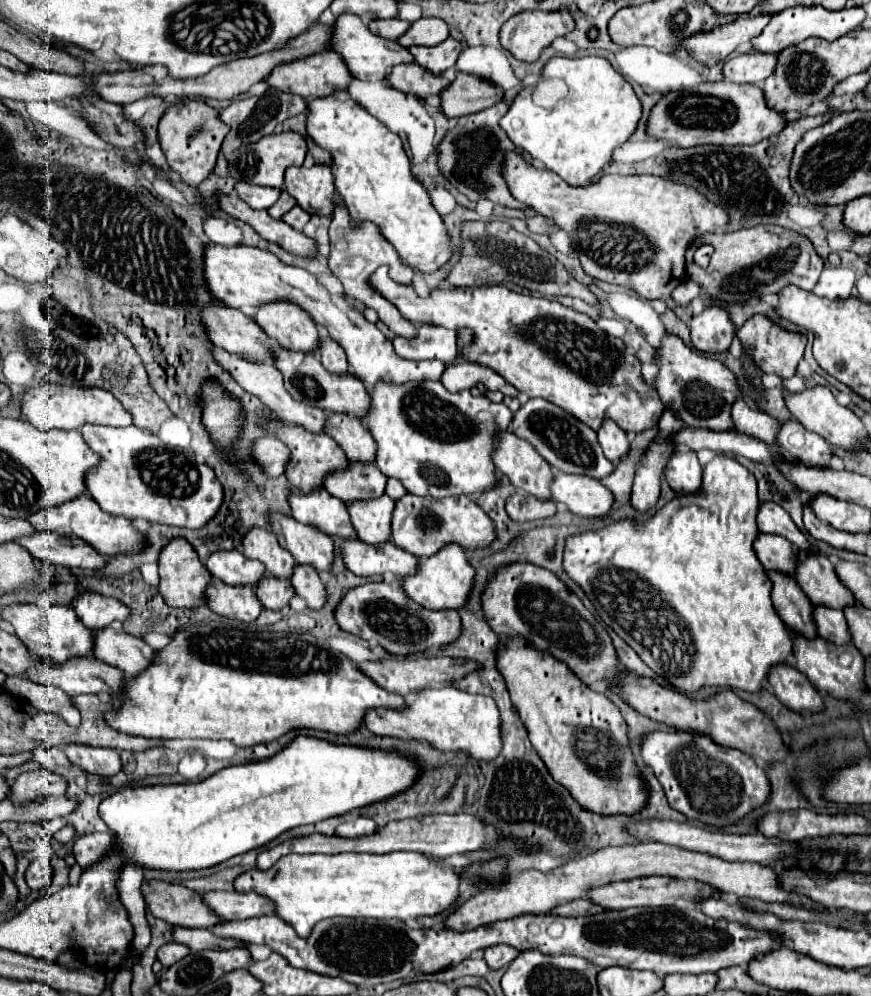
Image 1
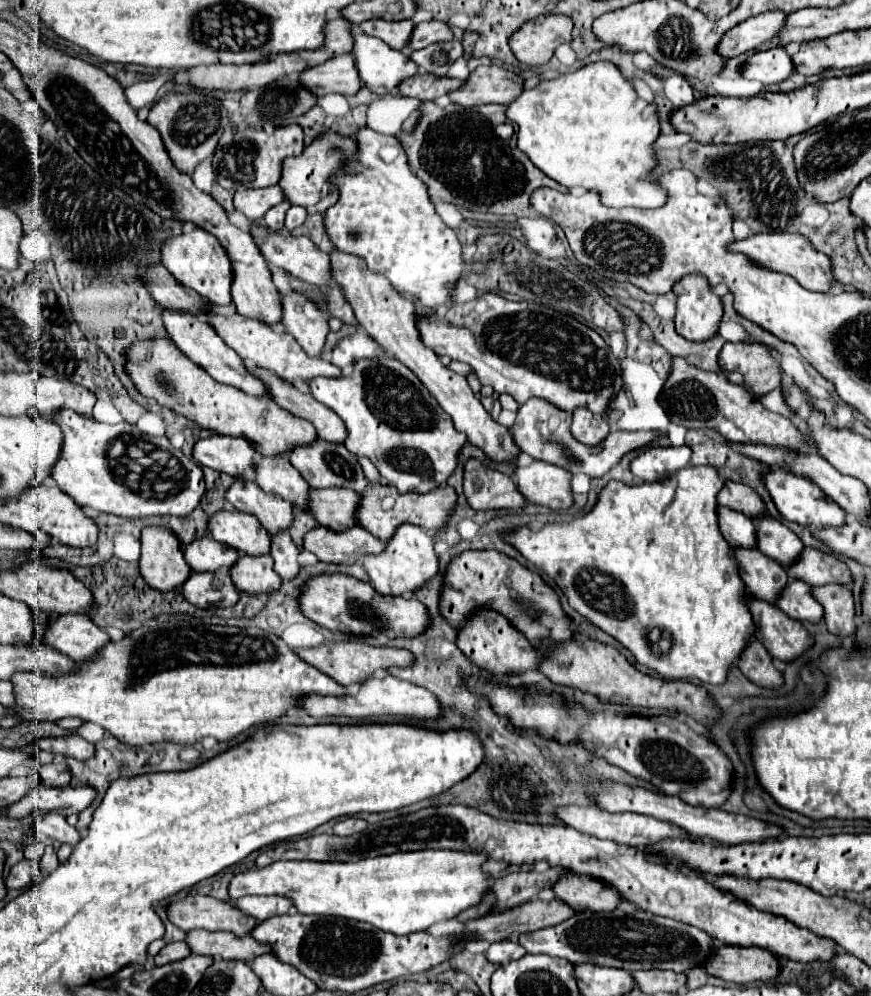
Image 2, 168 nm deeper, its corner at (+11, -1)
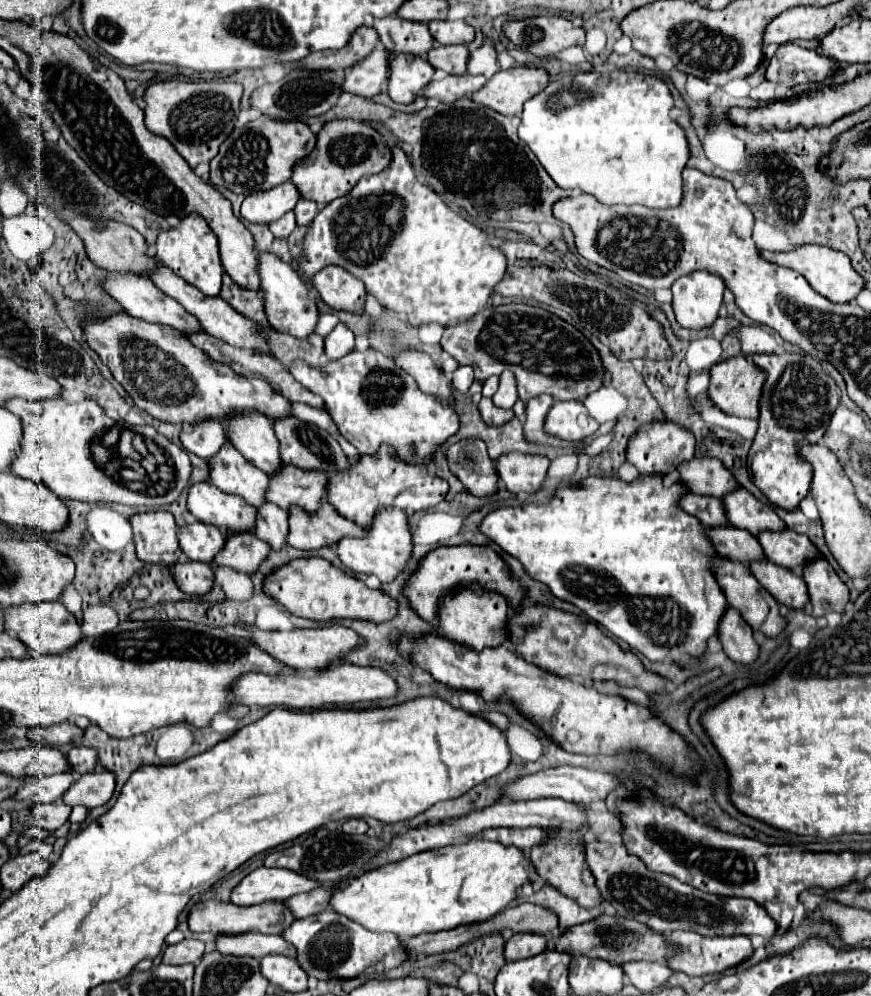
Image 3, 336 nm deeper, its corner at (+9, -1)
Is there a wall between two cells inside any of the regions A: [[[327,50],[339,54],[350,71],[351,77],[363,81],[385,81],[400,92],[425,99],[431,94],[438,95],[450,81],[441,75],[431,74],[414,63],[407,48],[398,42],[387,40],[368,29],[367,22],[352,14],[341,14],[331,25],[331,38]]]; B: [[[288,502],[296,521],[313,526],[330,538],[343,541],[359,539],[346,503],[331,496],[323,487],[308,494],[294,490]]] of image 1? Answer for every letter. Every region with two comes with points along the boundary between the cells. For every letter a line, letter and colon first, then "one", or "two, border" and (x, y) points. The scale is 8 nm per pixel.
A: two, border (413, 61), (396, 63), (385, 75), (385, 80)
B: one

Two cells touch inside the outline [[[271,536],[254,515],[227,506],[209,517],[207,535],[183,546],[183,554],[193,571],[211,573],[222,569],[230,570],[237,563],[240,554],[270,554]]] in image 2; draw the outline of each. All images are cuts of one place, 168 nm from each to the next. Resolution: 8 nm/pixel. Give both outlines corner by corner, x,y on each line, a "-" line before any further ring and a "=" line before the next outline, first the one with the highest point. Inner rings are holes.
236,508
219,509
209,517
207,535
245,555
270,554
271,534
252,514
=
209,535
183,546
183,554
191,570
202,573
230,570
240,558
240,552
233,547
225,546
224,543
218,543

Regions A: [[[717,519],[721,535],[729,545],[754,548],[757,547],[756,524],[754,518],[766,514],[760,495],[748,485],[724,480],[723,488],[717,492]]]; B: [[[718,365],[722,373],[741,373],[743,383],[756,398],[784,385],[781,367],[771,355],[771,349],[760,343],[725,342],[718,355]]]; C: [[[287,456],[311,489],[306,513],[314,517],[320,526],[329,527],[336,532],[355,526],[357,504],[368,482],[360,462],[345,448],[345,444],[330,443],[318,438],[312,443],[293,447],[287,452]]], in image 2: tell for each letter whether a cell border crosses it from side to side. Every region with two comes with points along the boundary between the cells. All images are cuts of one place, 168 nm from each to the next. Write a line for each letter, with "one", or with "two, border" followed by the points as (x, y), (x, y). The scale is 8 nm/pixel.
A: two, border (718, 505), (729, 506), (752, 519)
B: one
C: two, border (311, 489), (313, 487), (343, 486), (360, 493)

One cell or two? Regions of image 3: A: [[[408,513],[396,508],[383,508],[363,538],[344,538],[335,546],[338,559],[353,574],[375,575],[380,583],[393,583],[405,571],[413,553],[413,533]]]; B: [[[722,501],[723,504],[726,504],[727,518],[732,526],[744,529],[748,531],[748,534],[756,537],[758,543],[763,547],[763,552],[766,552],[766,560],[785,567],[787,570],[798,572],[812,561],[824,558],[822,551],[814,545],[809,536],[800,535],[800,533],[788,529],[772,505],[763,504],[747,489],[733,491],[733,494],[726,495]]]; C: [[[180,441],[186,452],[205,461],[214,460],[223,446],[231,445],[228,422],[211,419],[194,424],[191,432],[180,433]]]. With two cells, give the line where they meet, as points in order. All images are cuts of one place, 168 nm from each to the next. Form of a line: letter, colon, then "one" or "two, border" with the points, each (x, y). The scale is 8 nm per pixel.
A: one
B: two, border (787, 528), (776, 531), (764, 530), (757, 538)
C: one

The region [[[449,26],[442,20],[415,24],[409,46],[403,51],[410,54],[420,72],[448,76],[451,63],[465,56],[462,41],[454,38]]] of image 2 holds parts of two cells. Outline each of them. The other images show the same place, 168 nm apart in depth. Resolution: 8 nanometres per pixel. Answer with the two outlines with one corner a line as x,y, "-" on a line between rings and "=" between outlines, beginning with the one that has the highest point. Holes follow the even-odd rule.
432,20
415,24
409,46
405,48
404,52
412,52
419,49
424,49
434,43
444,43
452,41
454,38
453,31
442,20
=
453,38
452,41
434,43
424,49
410,52
411,60
417,64
422,73
430,73
439,77
448,76
451,63
464,54
462,41

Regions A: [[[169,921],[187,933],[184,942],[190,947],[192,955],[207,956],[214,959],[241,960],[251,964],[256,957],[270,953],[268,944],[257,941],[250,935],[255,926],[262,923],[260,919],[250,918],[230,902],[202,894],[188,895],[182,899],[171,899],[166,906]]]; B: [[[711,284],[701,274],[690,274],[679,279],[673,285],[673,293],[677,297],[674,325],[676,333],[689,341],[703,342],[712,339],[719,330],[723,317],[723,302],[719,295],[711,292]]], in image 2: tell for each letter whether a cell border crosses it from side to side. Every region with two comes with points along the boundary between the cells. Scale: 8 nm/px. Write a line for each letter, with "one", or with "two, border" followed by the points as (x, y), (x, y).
A: two, border (187, 933), (193, 929), (205, 929), (209, 931), (229, 930), (237, 935), (249, 934)
B: one

